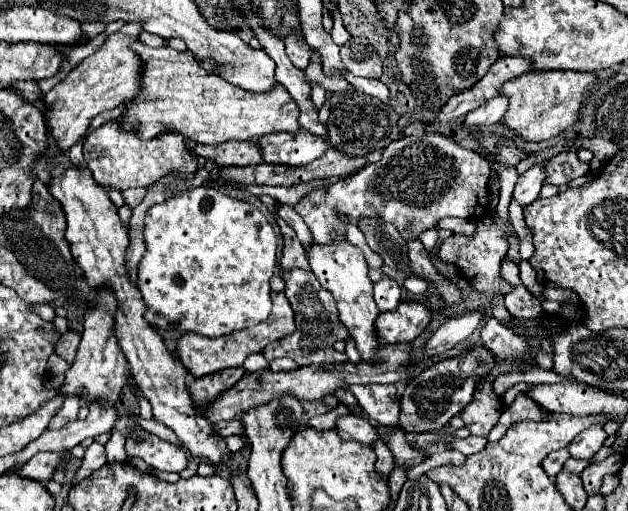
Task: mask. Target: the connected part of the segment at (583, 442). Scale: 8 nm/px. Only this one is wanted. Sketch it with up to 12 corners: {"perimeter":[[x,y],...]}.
{"perimeter":[[592,425],[574,437],[568,451],[592,459],[604,445],[606,431]]}

